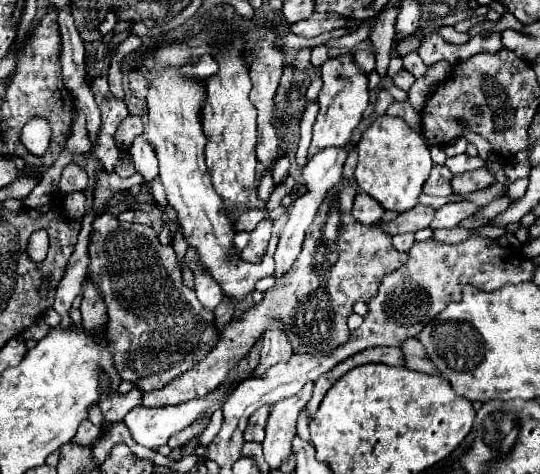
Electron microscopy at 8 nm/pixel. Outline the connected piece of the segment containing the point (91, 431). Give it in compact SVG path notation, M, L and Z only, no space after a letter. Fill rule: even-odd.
M85 419L85 421L79 425L79 429L77 429L77 433L75 433L73 441L75 441L75 443L79 443L79 445L91 445L97 437L99 437L97 427L95 427L95 425L91 425L91 423Z

